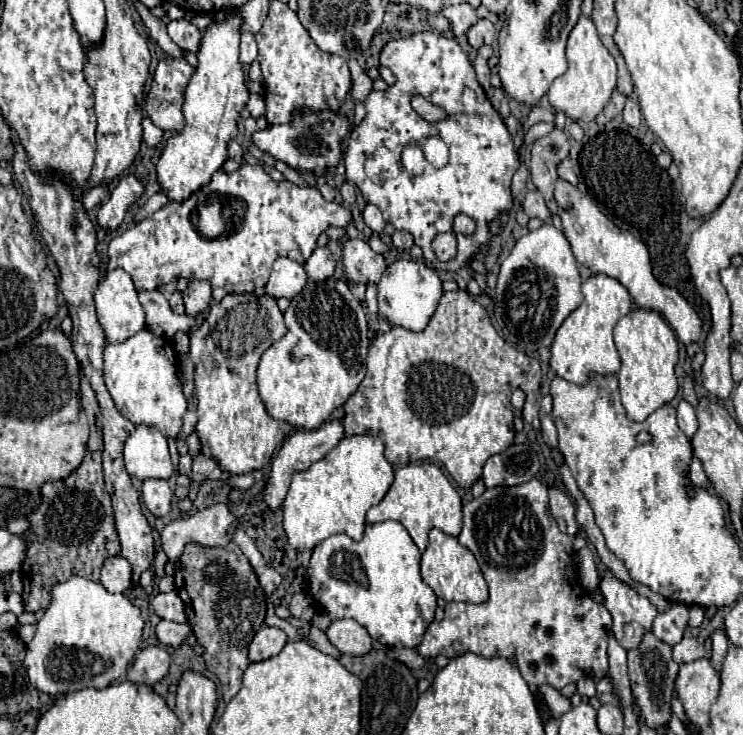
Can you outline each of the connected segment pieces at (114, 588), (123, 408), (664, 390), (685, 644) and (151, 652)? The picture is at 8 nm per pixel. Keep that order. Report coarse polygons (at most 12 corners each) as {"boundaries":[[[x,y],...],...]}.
{"boundaries":[[[111,556],[101,568],[101,584],[109,592],[133,586],[129,560]],[[143,328],[107,344],[121,416],[177,442],[187,402],[171,340]],[[653,310],[615,326],[627,418],[677,394],[677,336]],[[683,638],[673,646],[677,664],[693,662],[705,656],[697,638]],[[165,648],[137,652],[127,680],[153,686],[169,672]]]}

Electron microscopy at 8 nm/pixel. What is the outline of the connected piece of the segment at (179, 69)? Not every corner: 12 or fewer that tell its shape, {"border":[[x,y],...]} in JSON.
{"border":[[157,64],[145,108],[161,130],[185,128],[181,106],[193,70]]}

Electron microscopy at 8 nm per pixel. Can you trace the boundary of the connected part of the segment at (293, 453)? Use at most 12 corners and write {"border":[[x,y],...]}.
{"border":[[339,420],[297,430],[271,464],[263,500],[283,506],[295,472],[307,470],[343,438]]}

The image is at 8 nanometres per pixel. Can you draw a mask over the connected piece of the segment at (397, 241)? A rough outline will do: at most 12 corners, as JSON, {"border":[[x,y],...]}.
{"border":[[395,232],[393,244],[409,252],[413,238],[409,232]]}

